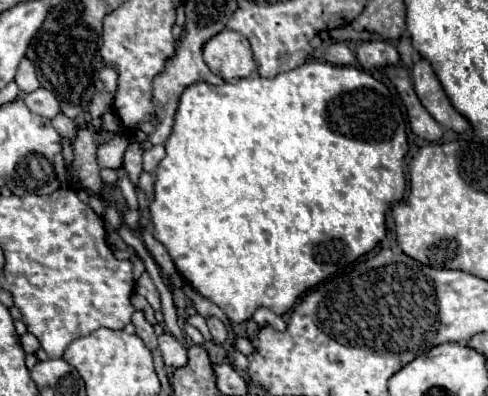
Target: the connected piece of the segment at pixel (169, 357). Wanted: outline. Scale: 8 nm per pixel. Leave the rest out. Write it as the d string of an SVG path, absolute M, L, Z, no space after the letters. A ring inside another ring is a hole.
M164 332L162 336L158 336L158 344L160 344L160 350L162 350L162 356L164 356L164 362L166 366L184 366L186 362L186 348L168 332Z

